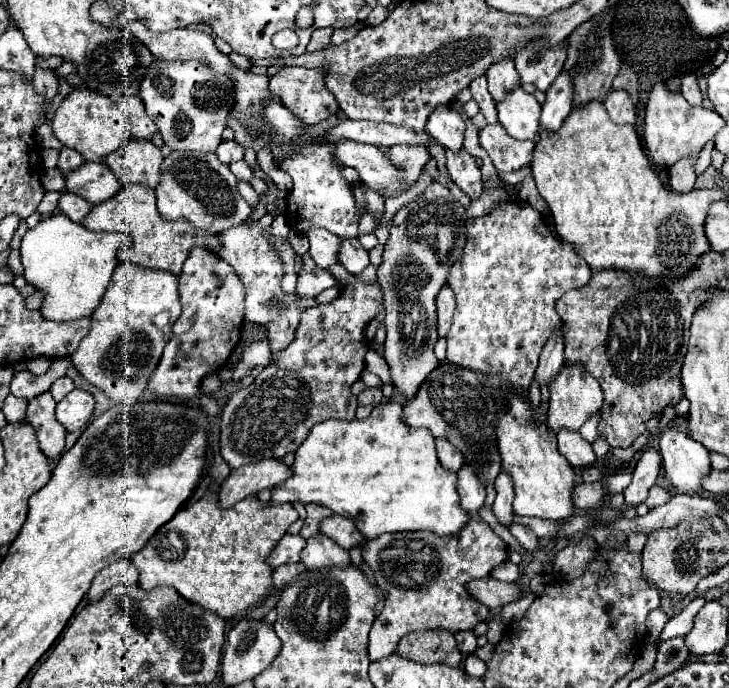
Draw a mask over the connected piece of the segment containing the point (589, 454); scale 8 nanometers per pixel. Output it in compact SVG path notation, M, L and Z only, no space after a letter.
M560 430L556 434L558 438L558 452L576 468L586 468L592 466L596 460L596 454L592 446L574 430Z

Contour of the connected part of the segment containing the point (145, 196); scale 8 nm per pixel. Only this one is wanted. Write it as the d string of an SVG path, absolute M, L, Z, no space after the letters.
M126 184L120 192L116 192L110 200L92 206L92 210L86 214L84 222L86 228L98 230L98 232L122 232L132 238L132 244L122 246L118 250L120 262L130 262L142 268L154 268L154 270L168 270L174 274L182 272L182 264L190 252L192 246L204 246L208 250L218 248L218 234L206 236L202 230L196 230L186 220L174 220L166 222L158 216L156 210L156 196L154 190L142 184Z

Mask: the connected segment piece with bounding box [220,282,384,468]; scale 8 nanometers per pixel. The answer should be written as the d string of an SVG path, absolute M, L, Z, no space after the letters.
M354 282L346 284L336 300L330 304L318 304L302 312L300 326L296 330L294 342L282 352L272 354L270 366L266 366L258 380L248 388L242 388L228 396L226 410L222 410L222 458L230 468L262 460L262 458L282 458L288 452L296 452L304 442L314 424L324 420L354 420L358 408L356 396L350 392L350 386L360 378L364 370L364 354L368 352L368 340L364 328L374 320L384 308L382 288L378 282Z

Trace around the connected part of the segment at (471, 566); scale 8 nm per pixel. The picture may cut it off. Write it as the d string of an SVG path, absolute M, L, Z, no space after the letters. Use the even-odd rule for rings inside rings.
M470 466L458 470L458 494L462 498L462 508L472 514L468 526L458 536L398 532L378 536L364 544L362 558L374 570L376 582L386 598L384 610L370 630L368 656L372 662L394 654L400 638L414 630L444 628L454 634L460 630L474 630L478 622L488 620L490 610L466 592L466 582L488 576L494 566L508 558L508 548L478 516L478 510L484 506L486 486ZM432 570L434 574L430 574Z

